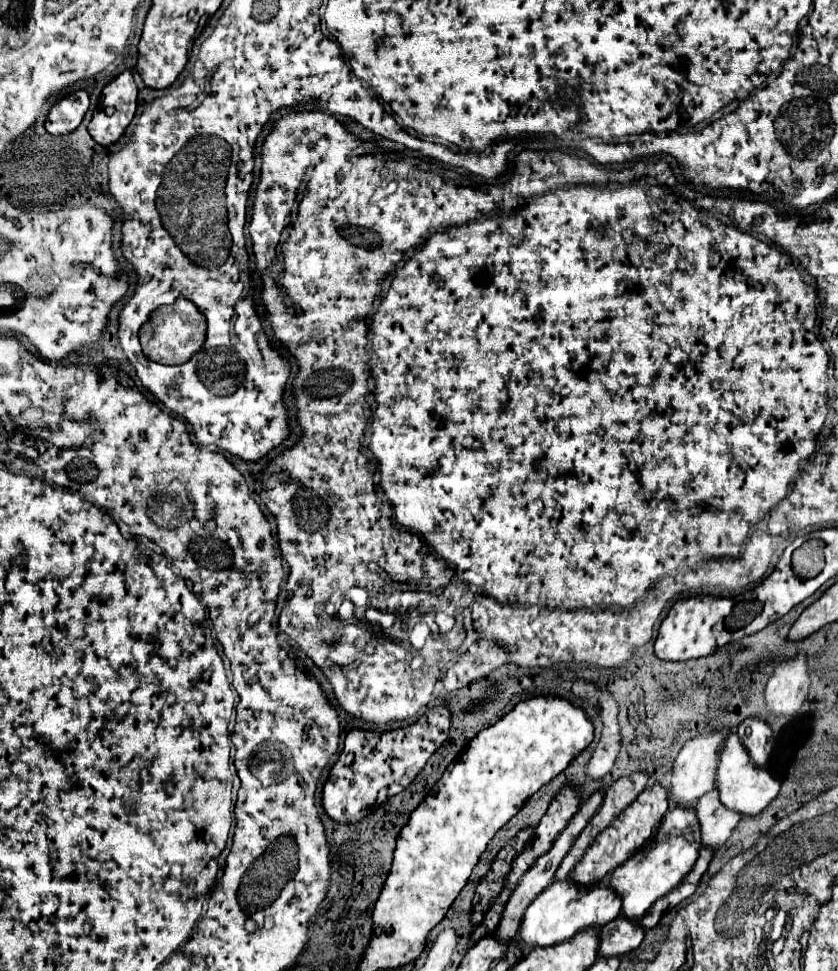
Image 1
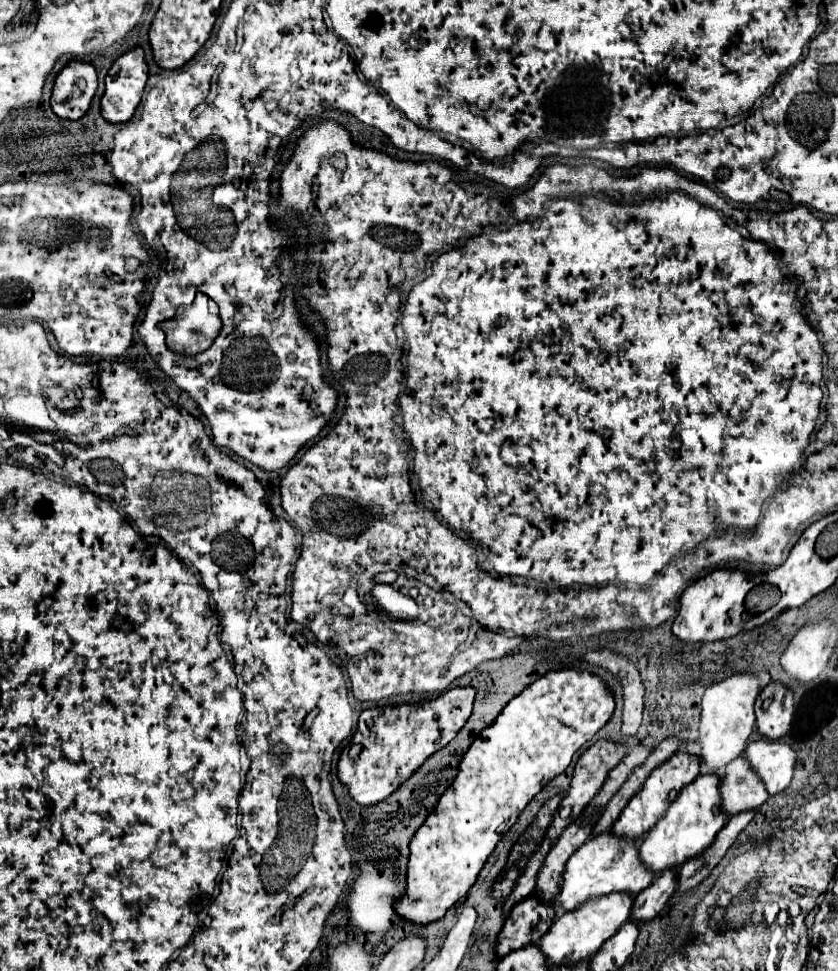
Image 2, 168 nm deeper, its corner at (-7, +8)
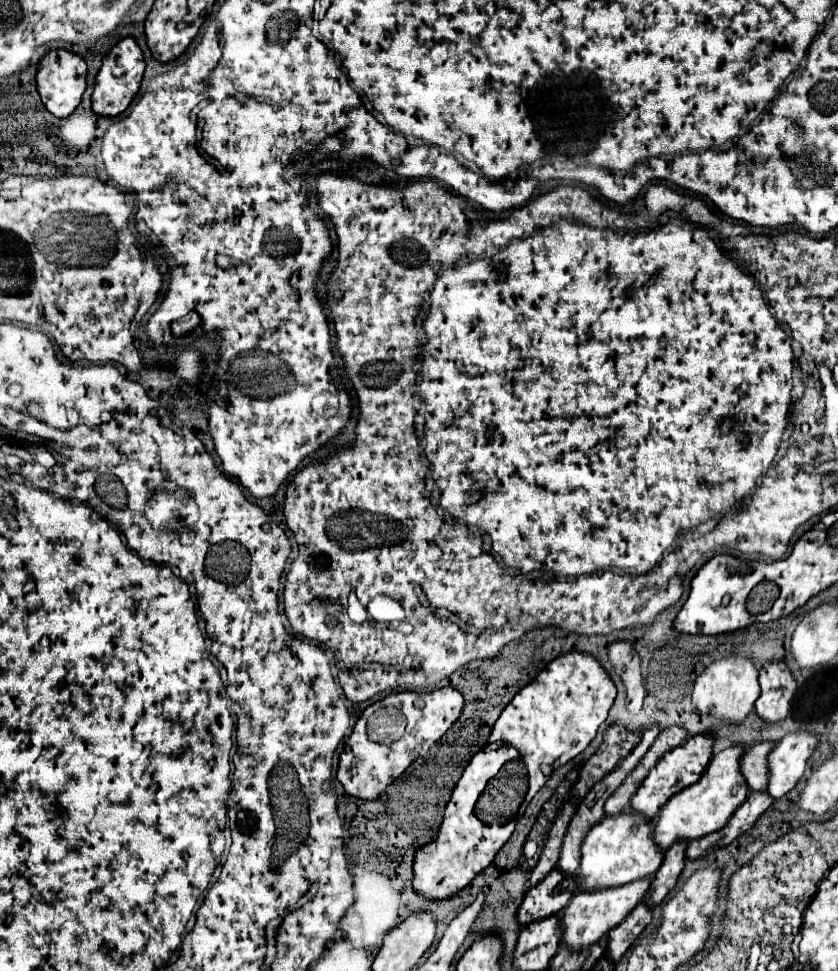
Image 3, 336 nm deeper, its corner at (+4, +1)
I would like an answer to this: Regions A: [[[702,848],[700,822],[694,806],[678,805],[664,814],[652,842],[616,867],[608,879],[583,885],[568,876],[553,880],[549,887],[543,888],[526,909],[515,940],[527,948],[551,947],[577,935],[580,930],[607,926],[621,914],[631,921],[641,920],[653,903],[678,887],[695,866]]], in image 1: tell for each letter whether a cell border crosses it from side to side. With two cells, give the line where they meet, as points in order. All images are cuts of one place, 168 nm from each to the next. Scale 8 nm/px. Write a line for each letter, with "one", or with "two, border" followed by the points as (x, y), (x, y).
A: two, border (607, 879), (606, 881), (609, 885), (619, 894), (621, 913)

